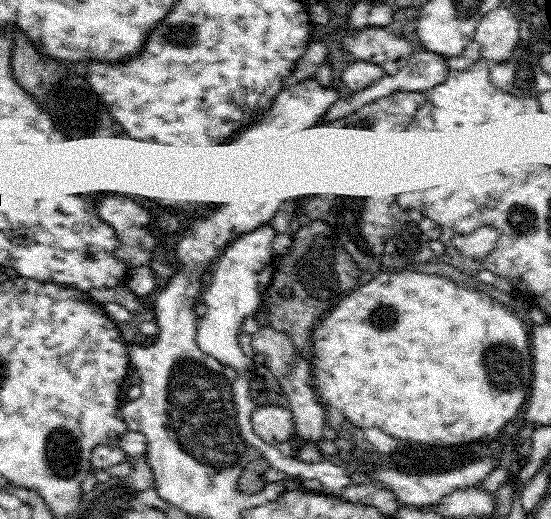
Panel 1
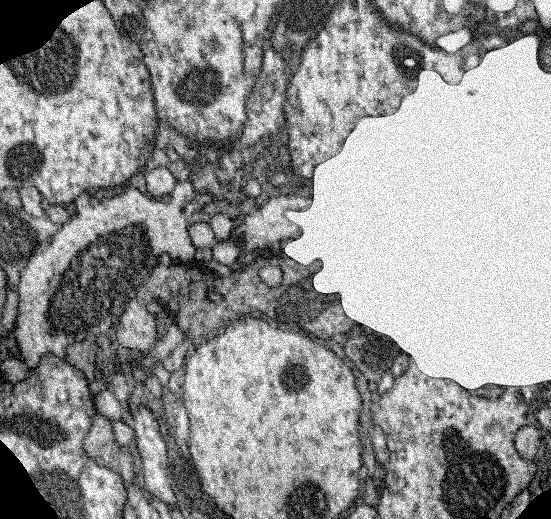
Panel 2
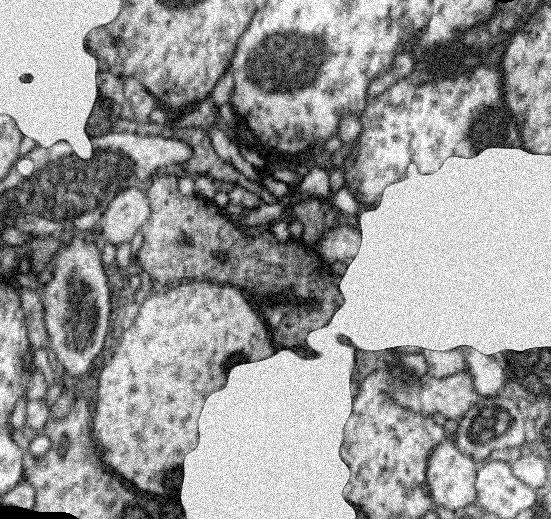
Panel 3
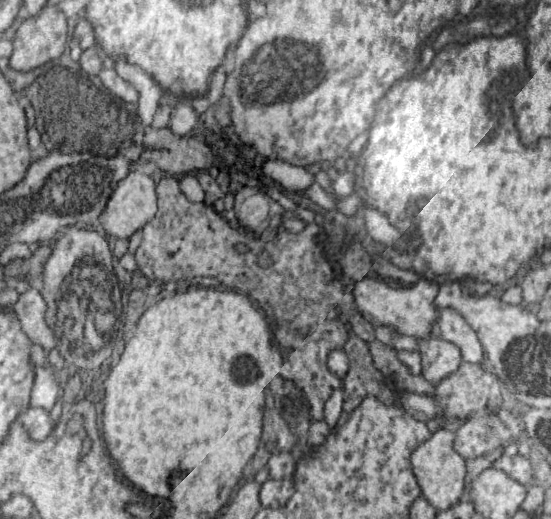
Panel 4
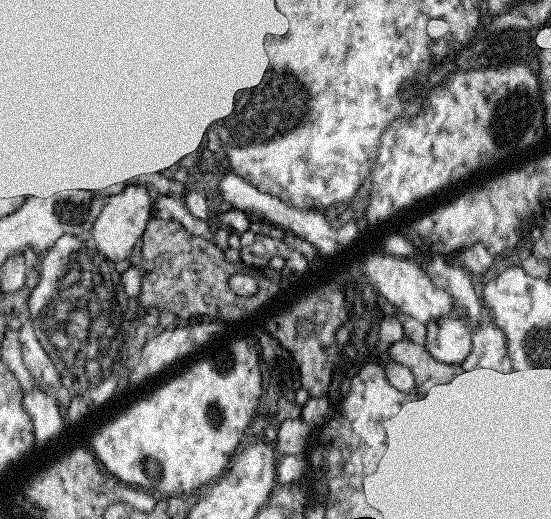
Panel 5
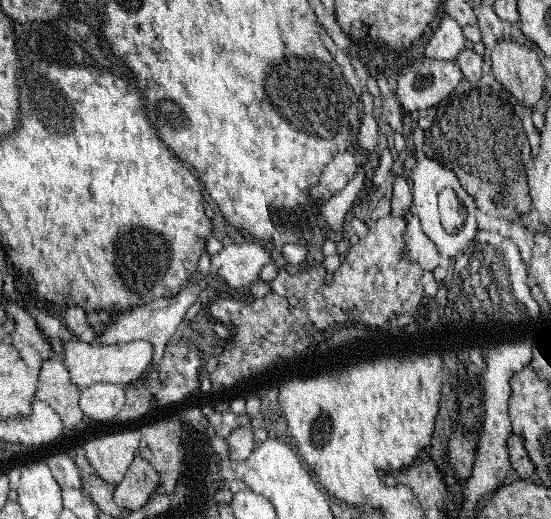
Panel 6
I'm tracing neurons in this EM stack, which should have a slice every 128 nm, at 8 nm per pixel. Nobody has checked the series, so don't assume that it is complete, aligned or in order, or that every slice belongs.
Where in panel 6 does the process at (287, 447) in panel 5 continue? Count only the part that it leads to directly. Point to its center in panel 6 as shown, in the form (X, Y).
(241, 444)

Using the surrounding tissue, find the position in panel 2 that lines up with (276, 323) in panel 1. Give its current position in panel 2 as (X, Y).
(236, 283)

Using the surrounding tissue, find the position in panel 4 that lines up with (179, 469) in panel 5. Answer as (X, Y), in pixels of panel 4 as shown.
(182, 503)

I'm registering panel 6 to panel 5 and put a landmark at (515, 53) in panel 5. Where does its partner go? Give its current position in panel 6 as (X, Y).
(54, 58)

